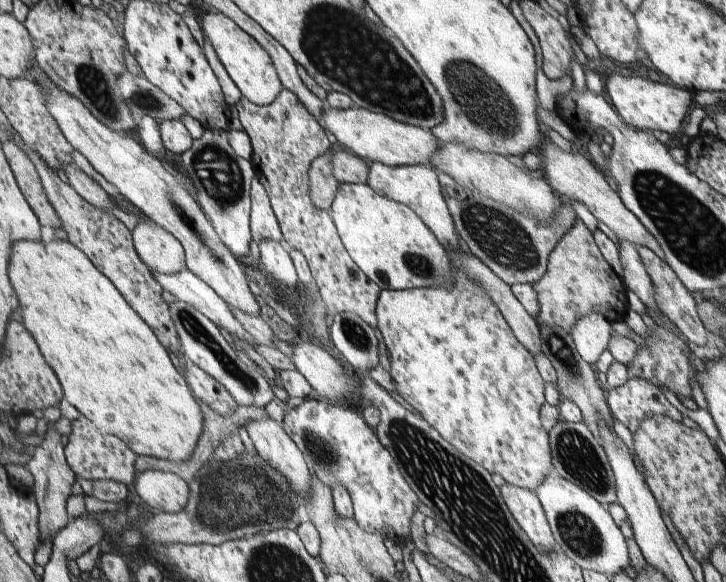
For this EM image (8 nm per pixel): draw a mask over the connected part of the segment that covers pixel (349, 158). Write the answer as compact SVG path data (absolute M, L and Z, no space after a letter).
M334 147L333 172L340 183L369 182L369 162L344 148Z

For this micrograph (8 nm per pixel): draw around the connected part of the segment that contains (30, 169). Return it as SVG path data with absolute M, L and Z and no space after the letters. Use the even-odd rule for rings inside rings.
M4 140L3 148L5 155L10 160L10 165L13 166L17 183L26 200L29 201L30 208L36 213L37 219L41 220L42 226L44 228L61 228L61 218L47 196L38 168L35 167L30 156L21 146L12 141Z

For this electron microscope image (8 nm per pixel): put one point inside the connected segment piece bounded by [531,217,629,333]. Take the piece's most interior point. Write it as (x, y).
(579, 281)

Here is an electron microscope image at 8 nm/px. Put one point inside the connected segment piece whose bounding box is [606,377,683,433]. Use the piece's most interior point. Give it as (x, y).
(637, 399)

